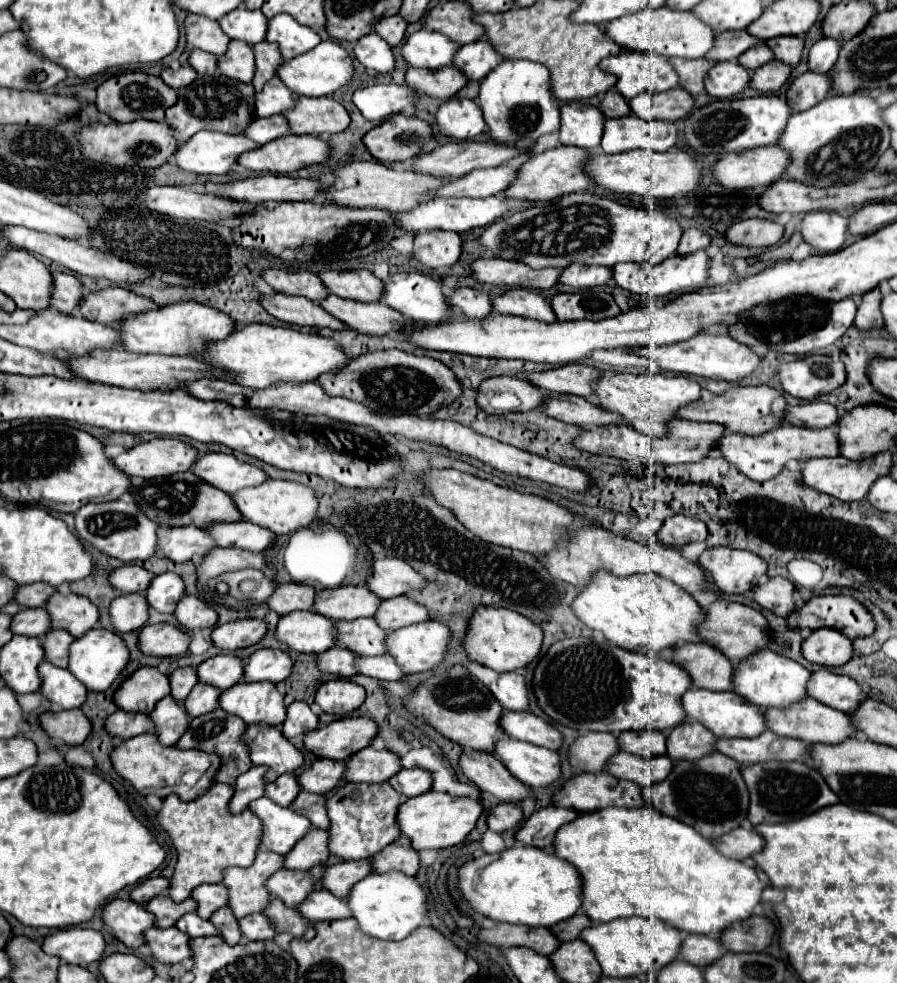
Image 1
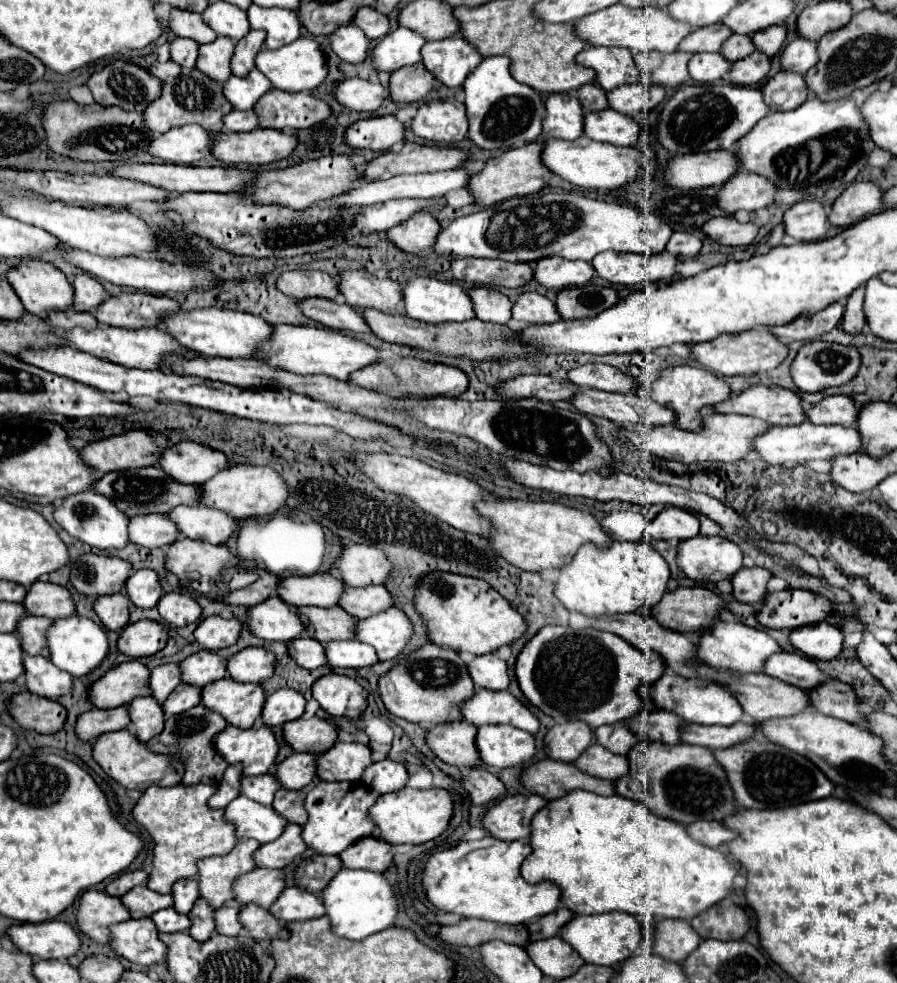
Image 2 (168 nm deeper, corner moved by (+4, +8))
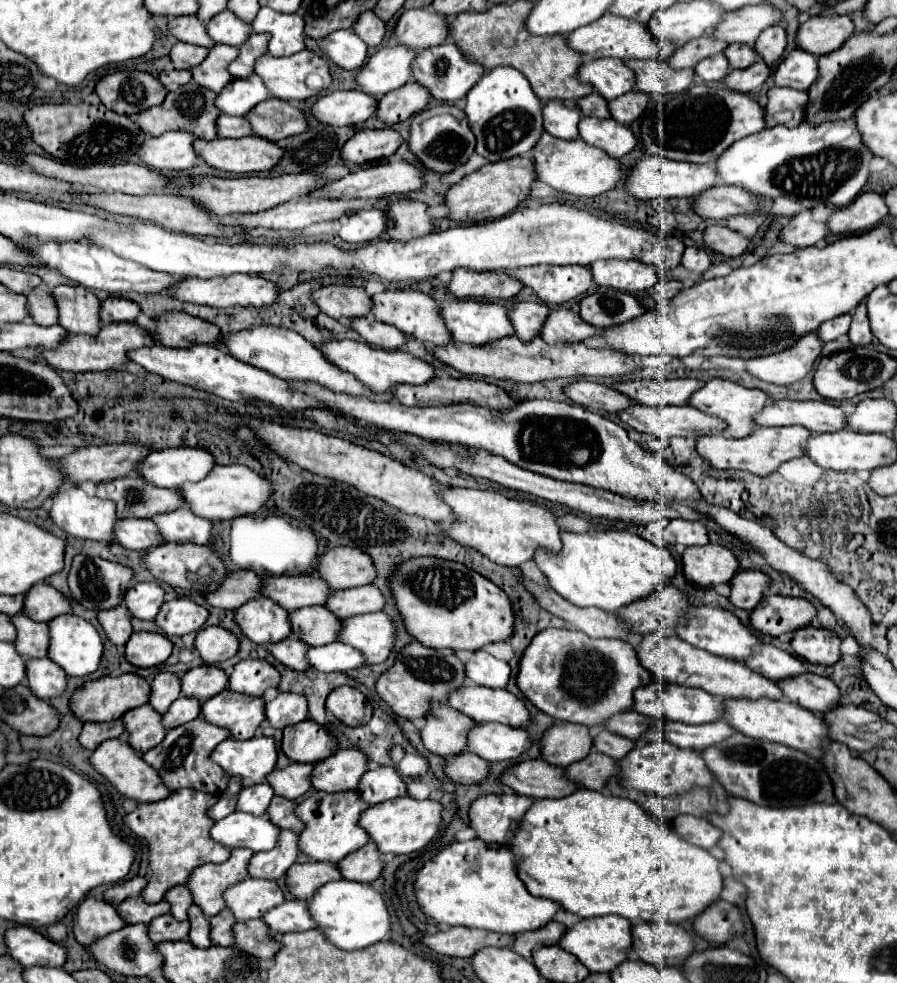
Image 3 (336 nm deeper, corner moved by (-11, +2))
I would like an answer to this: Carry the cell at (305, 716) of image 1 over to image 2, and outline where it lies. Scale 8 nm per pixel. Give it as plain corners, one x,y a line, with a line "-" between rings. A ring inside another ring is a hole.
281,688
267,696
263,706
263,722
267,726
283,726
285,722
297,720
305,714
305,698
291,688

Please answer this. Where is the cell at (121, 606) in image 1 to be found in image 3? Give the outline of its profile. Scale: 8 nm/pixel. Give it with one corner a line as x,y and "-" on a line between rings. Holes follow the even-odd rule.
120,604
116,608
98,612
98,622
104,628
106,638
114,646
124,646
132,634
132,624
130,624
130,614
128,610

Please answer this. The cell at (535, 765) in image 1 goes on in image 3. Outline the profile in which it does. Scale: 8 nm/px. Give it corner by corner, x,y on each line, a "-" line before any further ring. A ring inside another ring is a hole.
474,722
468,732
468,750
486,762
518,760
530,746
530,736
524,728
502,726
500,722

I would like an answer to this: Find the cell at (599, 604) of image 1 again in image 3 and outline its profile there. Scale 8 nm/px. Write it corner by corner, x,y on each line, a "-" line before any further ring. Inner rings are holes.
596,530
596,532
582,532
582,534
562,532
560,554
552,554
548,550
536,550
534,564
546,576
550,588
558,592
562,598
566,598
576,606
596,606
604,612
616,612
618,608
652,594
658,584
662,582
670,584
676,572
676,562
668,548
658,548
652,542
628,530

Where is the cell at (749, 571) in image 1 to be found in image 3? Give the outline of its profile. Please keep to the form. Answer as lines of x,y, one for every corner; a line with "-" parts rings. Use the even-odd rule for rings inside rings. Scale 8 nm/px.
692,546
682,554
682,572
688,584
712,588
732,580
738,572
738,560
726,546

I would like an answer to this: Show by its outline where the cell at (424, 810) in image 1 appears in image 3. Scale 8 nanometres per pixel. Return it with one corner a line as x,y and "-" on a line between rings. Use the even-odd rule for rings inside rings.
408,796
394,798
382,804
370,806
370,810
360,816
360,828
364,828
376,848
386,854
410,854
422,850
432,838
438,836
442,822
442,806
434,800
414,800

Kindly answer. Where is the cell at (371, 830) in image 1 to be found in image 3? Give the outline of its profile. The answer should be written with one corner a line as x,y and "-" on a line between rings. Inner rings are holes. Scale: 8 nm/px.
354,790
348,792
312,792
306,800
296,806
296,816
304,822
304,830
298,834
298,846
310,860
324,860
338,864
350,852
362,848
370,838
358,826
360,814
368,808

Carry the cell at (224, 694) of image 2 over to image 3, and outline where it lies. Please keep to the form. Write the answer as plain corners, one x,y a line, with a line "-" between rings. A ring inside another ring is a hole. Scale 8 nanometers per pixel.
224,688
214,698
202,702
200,716
210,724
226,728
232,738
248,740
264,720
264,700

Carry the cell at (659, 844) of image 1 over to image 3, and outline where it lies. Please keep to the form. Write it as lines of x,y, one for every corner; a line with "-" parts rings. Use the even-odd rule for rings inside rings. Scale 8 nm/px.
578,788
574,794
566,796
566,798
558,798
558,800
534,800
534,804
530,806
530,810
526,810
524,818
520,820
520,826
514,832
512,842
508,844
512,854
516,854
516,866
518,866
518,876
522,878
524,886
528,888
528,892
532,896
538,898
548,898
558,902
566,912
578,914
580,918
594,918
594,916
604,916
604,914
618,914
622,918
628,920
644,920
644,922
674,922
680,924
684,920
692,920
694,916
698,916
702,910
706,910
714,900
718,900
720,892
722,892
722,874
718,868
718,860
708,854
704,848
698,848
690,842
686,842
684,838
680,838
676,832
672,832
672,828
664,822
660,822
658,818
654,818
654,814
648,814
646,810
642,810
636,802
626,800
626,798
614,798
614,796
604,796
600,792
594,790
586,790
586,788

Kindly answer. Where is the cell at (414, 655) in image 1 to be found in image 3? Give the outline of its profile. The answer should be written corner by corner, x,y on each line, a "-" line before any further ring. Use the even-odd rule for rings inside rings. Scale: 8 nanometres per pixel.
384,612
344,618
338,642
360,650
370,664
384,662
394,646
394,624

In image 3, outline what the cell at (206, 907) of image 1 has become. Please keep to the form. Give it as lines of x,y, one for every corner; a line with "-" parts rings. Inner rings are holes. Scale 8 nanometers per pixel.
174,886
164,894
164,900
170,904
170,914
176,920
186,920
188,918
188,906
192,906
192,896
186,886

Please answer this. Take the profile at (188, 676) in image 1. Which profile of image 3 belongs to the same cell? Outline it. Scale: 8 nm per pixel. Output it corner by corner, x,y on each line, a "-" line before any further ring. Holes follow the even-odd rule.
160,672
150,684
150,698
148,704
158,712
164,714
168,706
180,696
180,678
170,672

